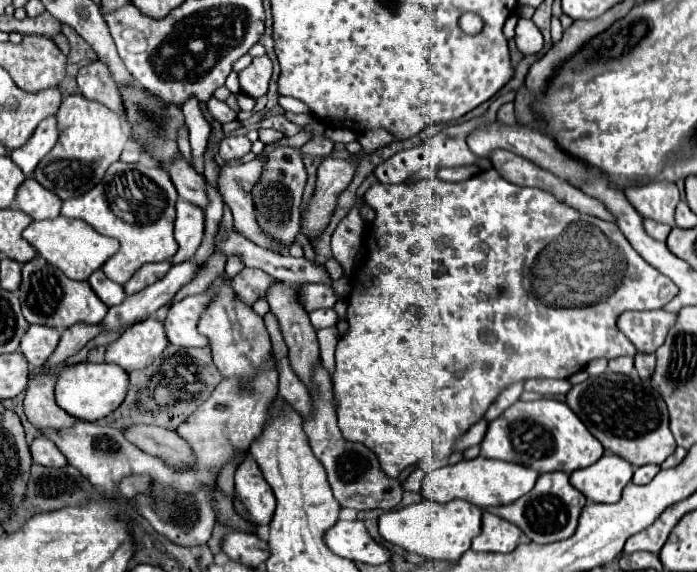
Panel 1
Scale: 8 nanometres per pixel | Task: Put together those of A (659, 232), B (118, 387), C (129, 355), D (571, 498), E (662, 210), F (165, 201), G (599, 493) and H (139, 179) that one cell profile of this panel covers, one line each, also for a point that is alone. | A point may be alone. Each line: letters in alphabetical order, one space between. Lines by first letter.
A
B
C
D
E
F H
G

